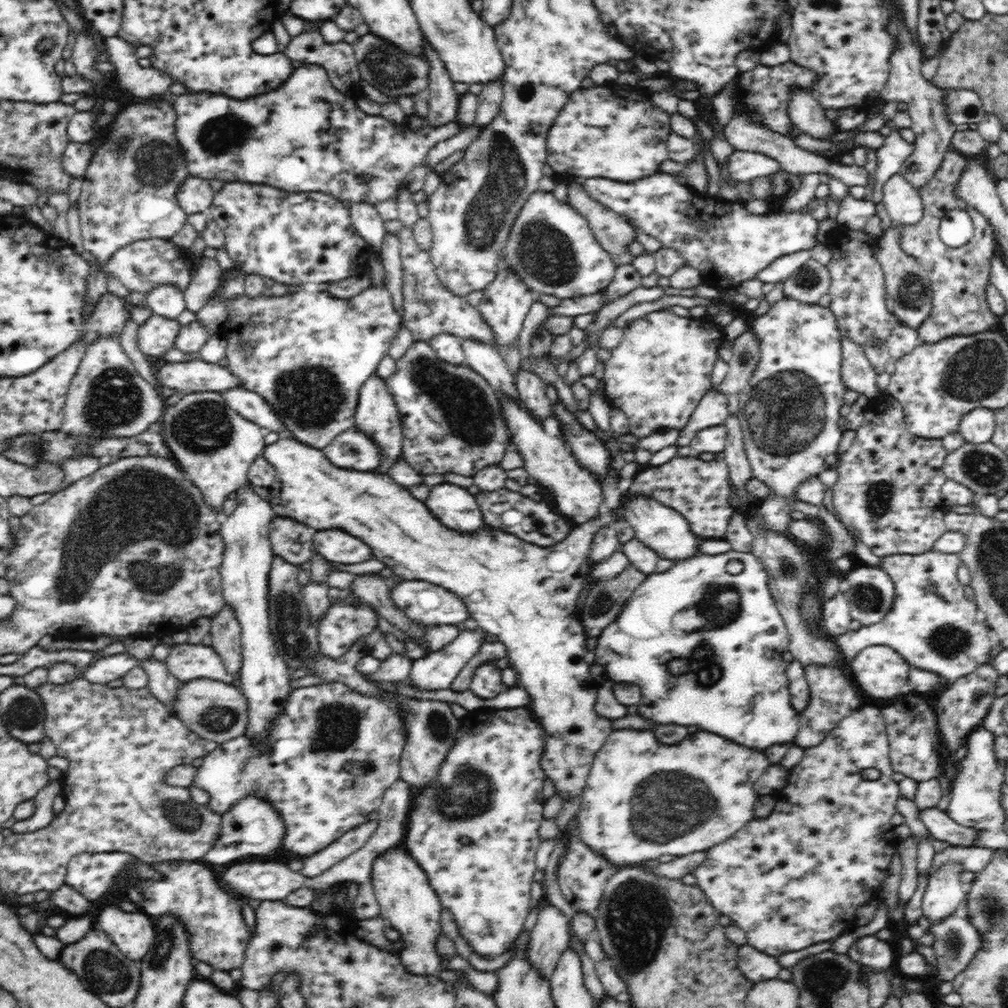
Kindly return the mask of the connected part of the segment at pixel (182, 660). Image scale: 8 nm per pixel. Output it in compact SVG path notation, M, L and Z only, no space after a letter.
M205 641L200 644L173 645L165 659L170 674L182 683L197 678L226 683L234 682L234 676L226 672L220 655Z

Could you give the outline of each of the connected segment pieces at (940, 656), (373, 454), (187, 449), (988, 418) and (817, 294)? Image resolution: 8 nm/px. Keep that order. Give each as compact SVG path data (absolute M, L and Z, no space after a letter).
M933 548L924 554L892 554L882 557L880 568L884 570L894 581L894 602L890 612L880 622L870 626L860 627L858 630L848 630L846 634L836 637L838 649L840 649L842 668L848 669L853 658L864 648L883 645L894 649L896 653L905 658L910 666L935 672L947 682L956 682L958 678L974 672L980 664L989 662L992 647L996 640L986 620L974 600L967 599L964 595L964 587L957 578L957 570L961 564L957 554L938 552Z
M356 426L338 434L322 451L338 468L375 472L382 464L378 443Z
M196 392L184 394L175 405L166 405L163 412L162 432L165 443L171 452L171 458L178 460L183 472L186 472L188 480L200 490L204 501L212 507L212 511L223 511L224 502L229 500L230 494L236 493L250 482L247 474L250 465L263 454L264 438L271 432L270 429L262 428L254 422L246 420L237 412L234 412L224 402L221 392Z
M982 407L968 411L962 417L958 431L972 444L990 441L995 431L995 411Z
M811 258L783 281L783 294L800 302L816 303L827 294L830 284L829 270Z

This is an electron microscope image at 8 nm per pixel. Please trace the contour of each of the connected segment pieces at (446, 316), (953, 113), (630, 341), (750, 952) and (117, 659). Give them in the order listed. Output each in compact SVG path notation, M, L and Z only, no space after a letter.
M403 226L397 233L397 237L399 238L399 249L402 261L402 289L404 290L402 324L406 325L406 327L412 331L414 340L429 341L430 338L434 338L438 334L453 334L461 339L482 341L492 345L494 348L497 348L497 346L495 346L493 332L489 329L488 324L486 324L486 321L482 318L481 312L477 309L477 307L470 305L466 298L458 297L446 289L446 286L435 274L428 251L421 250L421 248L417 245L413 235L413 230Z
M958 90L946 97L947 119L951 124L978 124L985 117L982 100L973 91Z
M661 309L633 320L623 330L622 342L611 350L611 357L605 363L603 381L605 382L605 396L611 406L624 412L630 423L630 432L634 436L646 438L656 432L682 429L694 408L698 406L701 398L712 389L710 374L712 366L718 360L718 348L724 342L726 336L722 334L722 328L712 324L710 320L688 320L678 316L670 309Z
M752 945L739 946L737 950L737 965L745 978L753 984L778 978L782 966L778 964L777 957L760 952Z
M128 653L102 657L85 670L85 679L92 684L108 684L122 678L132 668L139 666L139 660Z

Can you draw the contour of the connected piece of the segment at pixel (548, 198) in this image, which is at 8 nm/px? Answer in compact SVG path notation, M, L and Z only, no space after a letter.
M538 190L528 197L513 221L512 230L501 252L501 265L507 266L530 290L555 296L562 301L600 293L612 284L616 264L595 239L587 220L568 202L556 199L552 192Z

